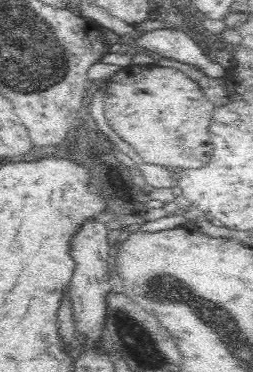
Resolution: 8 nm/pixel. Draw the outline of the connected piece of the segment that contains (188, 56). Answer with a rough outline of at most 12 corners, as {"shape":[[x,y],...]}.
{"shape":[[182,29],[153,30],[139,46],[207,77],[223,67]]}

